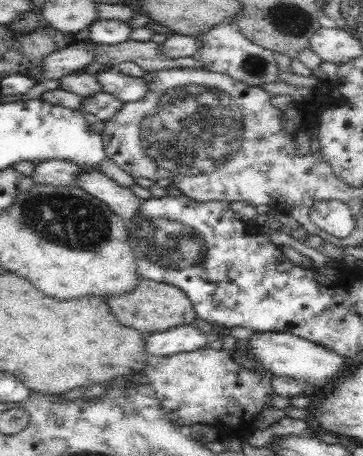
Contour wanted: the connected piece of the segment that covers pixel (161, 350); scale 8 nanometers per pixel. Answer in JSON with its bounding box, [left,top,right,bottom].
[145,325,206,357]

